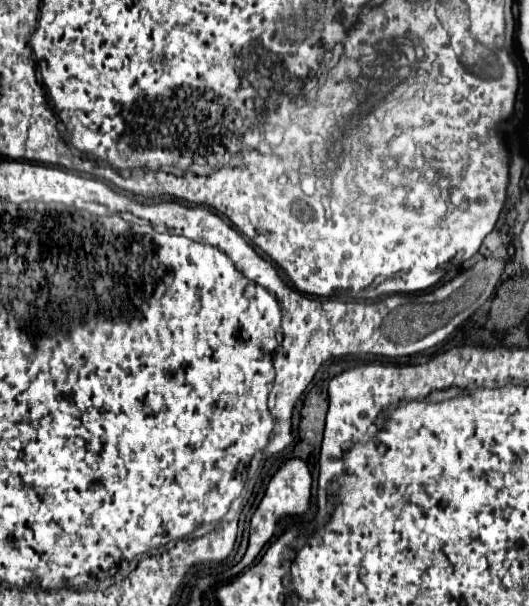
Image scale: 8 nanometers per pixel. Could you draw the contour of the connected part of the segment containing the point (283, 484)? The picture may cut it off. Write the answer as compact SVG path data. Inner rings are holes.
M289 459L279 467L279 471L269 481L265 497L261 499L261 503L259 503L259 507L257 507L257 511L253 513L253 519L251 519L251 537L249 537L247 553L235 567L228 569L228 580L238 576L245 570L245 567L249 567L255 561L259 551L275 535L275 529L277 529L281 519L285 519L287 515L303 515L305 511L309 511L309 505L311 505L311 473L301 459Z

